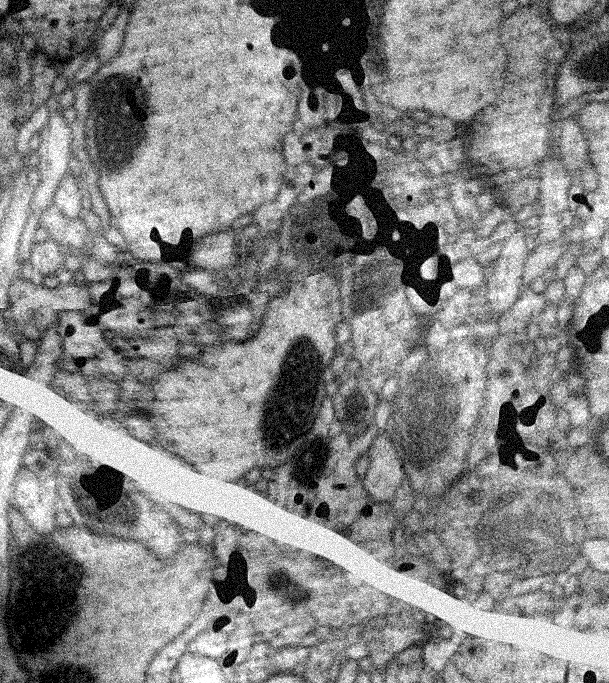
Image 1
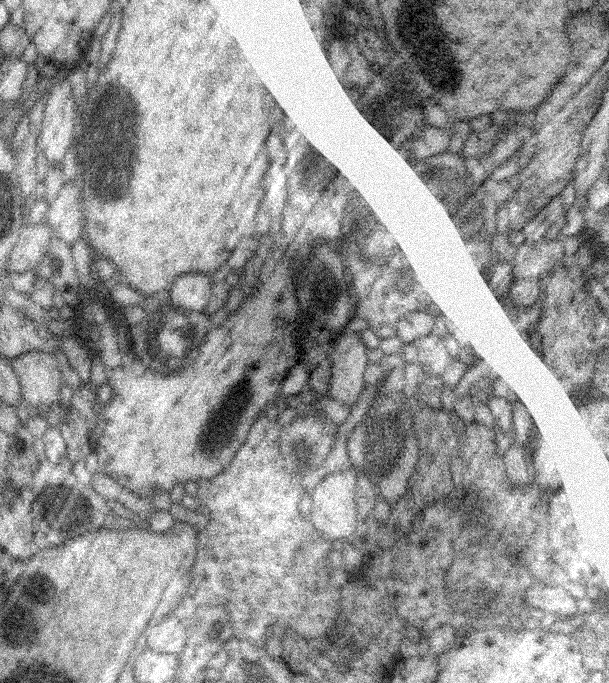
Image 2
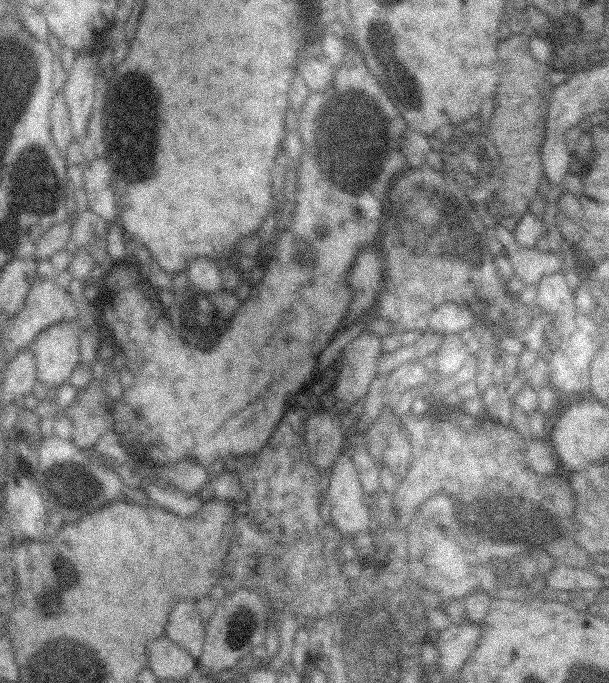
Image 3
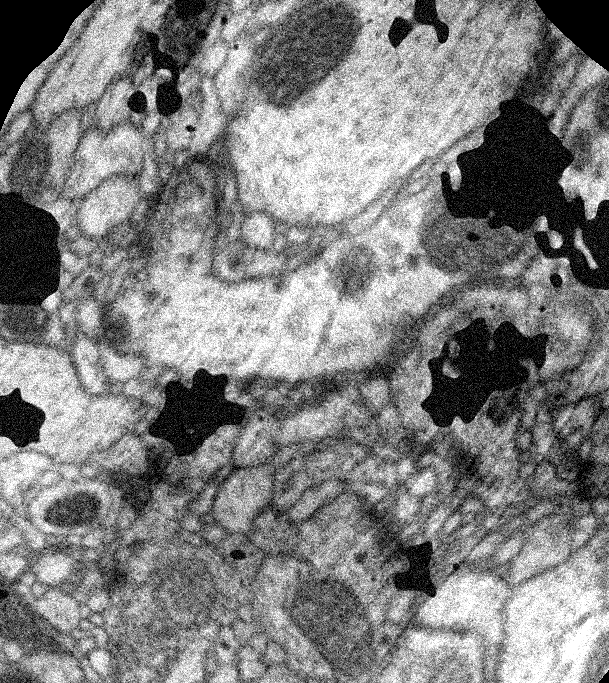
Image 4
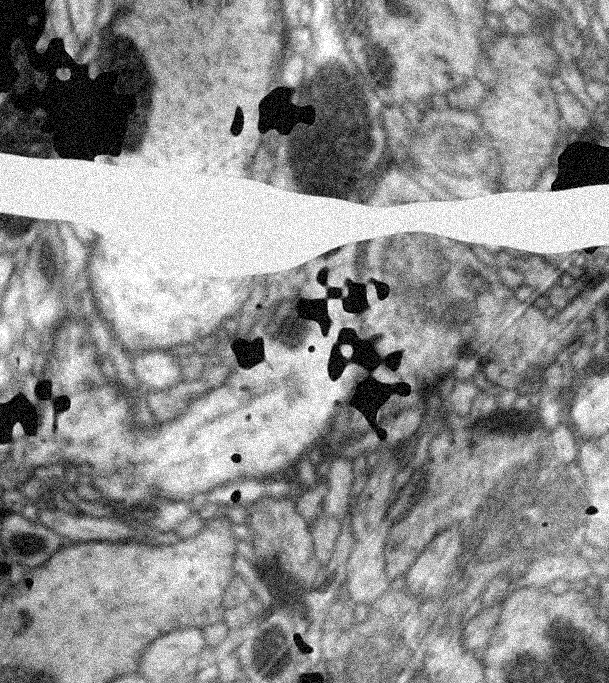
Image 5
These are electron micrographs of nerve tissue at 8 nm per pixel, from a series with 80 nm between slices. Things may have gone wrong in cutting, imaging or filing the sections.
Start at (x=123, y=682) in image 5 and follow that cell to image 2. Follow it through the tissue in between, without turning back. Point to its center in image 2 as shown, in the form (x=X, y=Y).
(x=147, y=668)

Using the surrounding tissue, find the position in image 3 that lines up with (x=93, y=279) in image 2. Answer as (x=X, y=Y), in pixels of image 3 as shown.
(x=127, y=252)

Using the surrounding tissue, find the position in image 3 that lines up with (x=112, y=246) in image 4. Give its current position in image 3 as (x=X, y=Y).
(x=76, y=380)

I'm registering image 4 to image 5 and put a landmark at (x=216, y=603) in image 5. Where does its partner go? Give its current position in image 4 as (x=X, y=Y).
(x=91, y=452)

